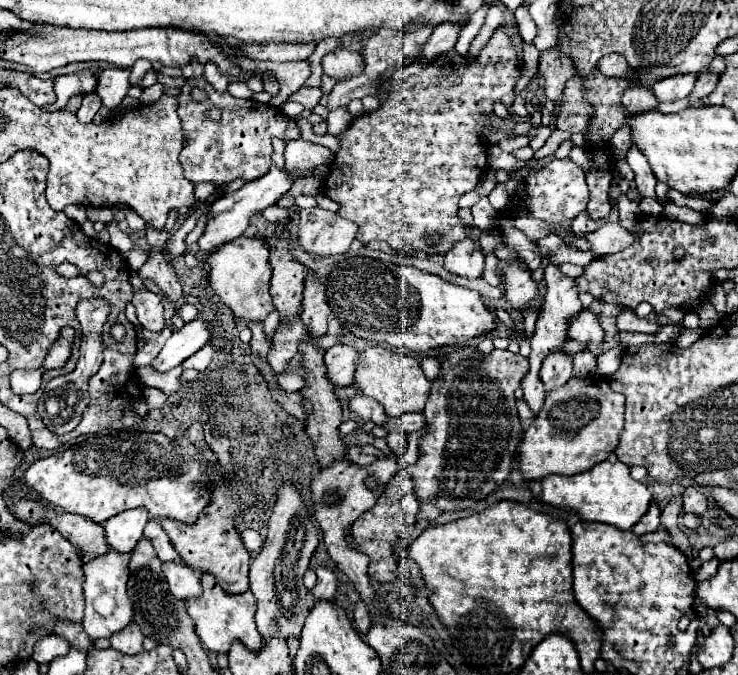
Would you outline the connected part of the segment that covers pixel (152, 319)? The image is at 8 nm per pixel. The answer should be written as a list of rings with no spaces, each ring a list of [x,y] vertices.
[[[135,290],[133,304],[137,308],[137,318],[143,328],[159,332],[165,326],[161,298],[149,290]]]

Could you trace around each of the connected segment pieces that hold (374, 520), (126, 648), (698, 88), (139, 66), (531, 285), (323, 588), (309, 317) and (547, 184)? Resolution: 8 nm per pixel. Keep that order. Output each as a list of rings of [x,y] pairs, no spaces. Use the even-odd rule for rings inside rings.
[[[403,466],[385,486],[385,492],[379,496],[377,504],[373,508],[369,508],[367,512],[363,512],[363,516],[359,516],[359,520],[355,520],[353,524],[353,538],[359,546],[359,550],[363,550],[369,558],[369,574],[379,580],[379,582],[391,582],[397,574],[397,560],[393,556],[391,550],[391,542],[395,540],[395,536],[399,532],[403,532],[407,526],[415,524],[415,516],[417,516],[419,504],[417,504],[417,496],[415,496],[415,482],[411,480],[411,474],[407,470],[407,466]]]
[[[135,622],[127,624],[127,628],[123,628],[111,636],[111,646],[123,654],[143,652],[141,644],[143,644],[143,634]]]
[[[703,72],[703,74],[699,74],[697,84],[695,84],[693,92],[691,92],[691,104],[695,104],[697,98],[707,96],[707,94],[717,86],[717,82],[719,82],[719,74],[713,74],[713,72]]]
[[[139,60],[131,67],[130,82],[133,86],[139,86],[141,80],[145,78],[145,74],[151,70],[151,64],[147,64],[147,60]]]
[[[511,266],[509,270],[503,272],[505,278],[505,298],[511,304],[513,310],[523,310],[531,298],[535,298],[537,284],[531,278],[527,270],[519,270],[517,266]]]
[[[319,566],[319,568],[315,568],[315,574],[317,574],[317,584],[311,590],[315,600],[333,600],[335,590],[337,590],[335,572],[331,568],[327,568],[327,566]]]
[[[315,272],[305,276],[305,290],[303,290],[303,304],[301,304],[301,318],[309,328],[311,336],[321,336],[327,332],[327,314],[329,306],[325,302],[325,288]]]
[[[561,158],[561,160],[553,160],[553,162],[545,164],[537,172],[531,170],[529,176],[527,176],[527,196],[529,196],[529,200],[519,200],[515,204],[515,210],[513,210],[515,222],[513,222],[513,226],[523,230],[529,236],[531,242],[537,242],[539,238],[547,236],[551,226],[545,226],[545,224],[553,224],[557,230],[563,228],[561,236],[569,246],[579,248],[579,250],[589,250],[591,248],[585,240],[567,236],[567,232],[571,230],[571,220],[579,212],[583,212],[587,208],[587,202],[589,202],[585,172],[575,162],[571,162],[569,158]],[[539,220],[545,220],[545,222],[539,222]]]

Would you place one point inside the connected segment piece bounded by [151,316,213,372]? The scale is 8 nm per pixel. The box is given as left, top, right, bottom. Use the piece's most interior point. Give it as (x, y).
(185, 342)

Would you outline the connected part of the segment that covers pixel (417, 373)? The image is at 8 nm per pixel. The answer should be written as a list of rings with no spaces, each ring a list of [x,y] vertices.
[[[369,346],[361,352],[361,364],[355,372],[355,384],[365,396],[377,400],[385,408],[385,414],[389,418],[399,418],[405,412],[421,412],[431,388],[431,382],[425,378],[417,358],[381,346]]]

